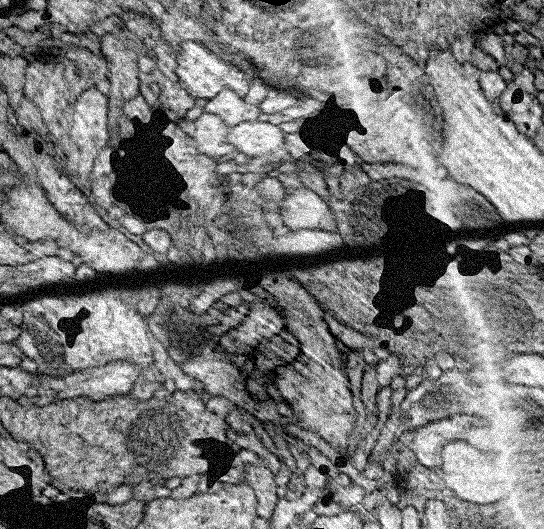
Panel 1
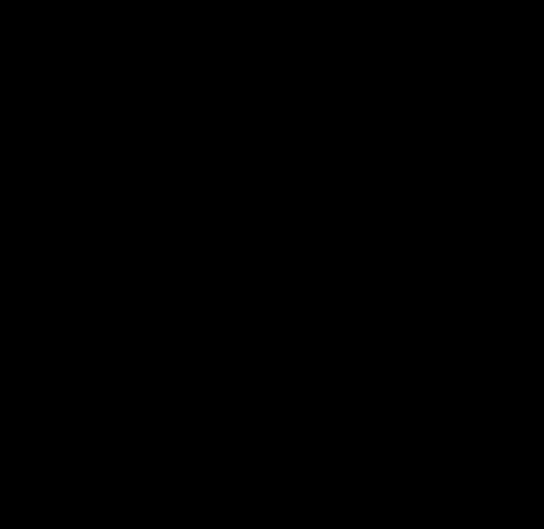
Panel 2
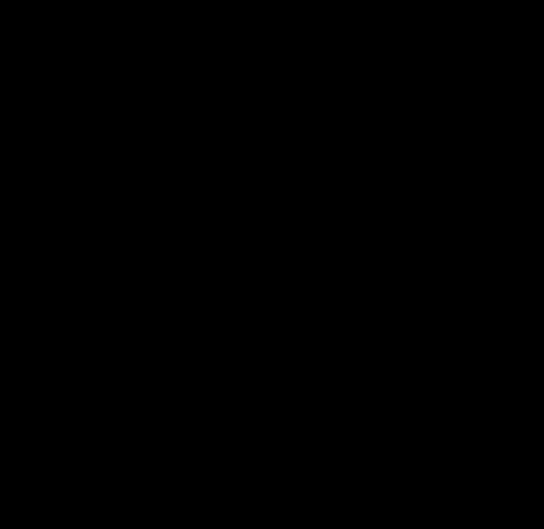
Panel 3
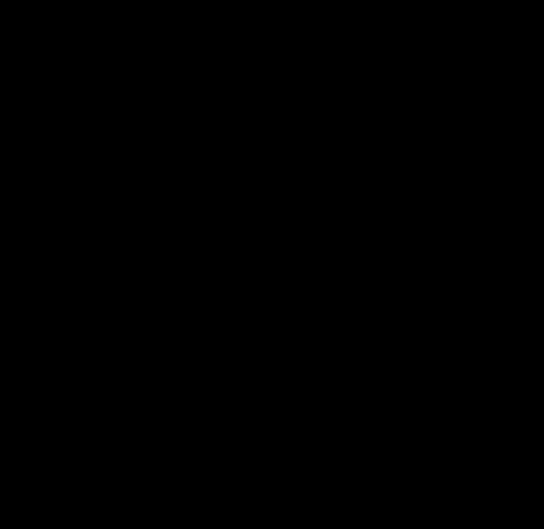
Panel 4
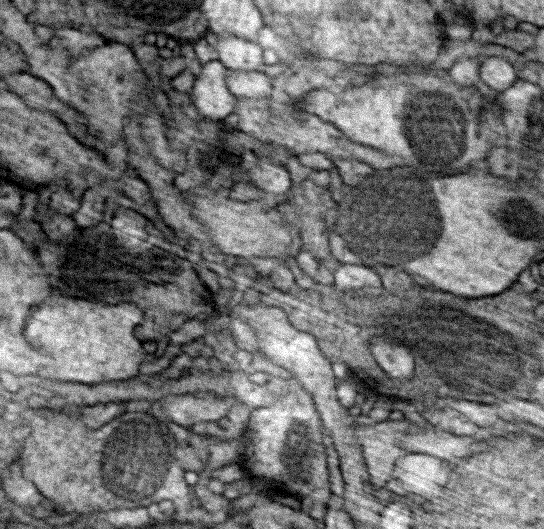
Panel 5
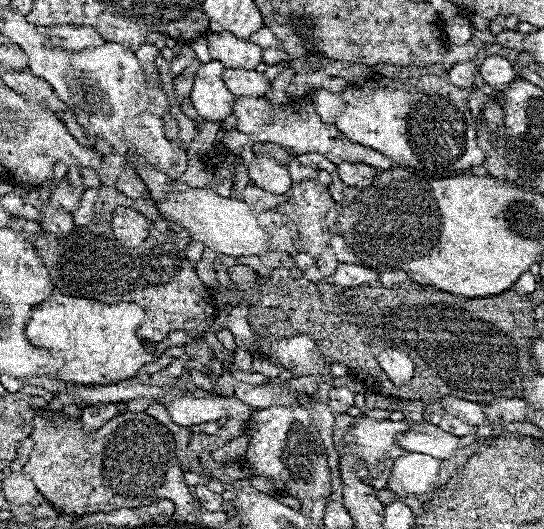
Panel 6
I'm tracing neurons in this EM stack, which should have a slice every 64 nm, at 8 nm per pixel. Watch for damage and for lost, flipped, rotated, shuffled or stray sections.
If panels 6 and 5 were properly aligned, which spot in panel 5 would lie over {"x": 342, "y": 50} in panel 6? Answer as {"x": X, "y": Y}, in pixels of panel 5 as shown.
{"x": 342, "y": 50}

